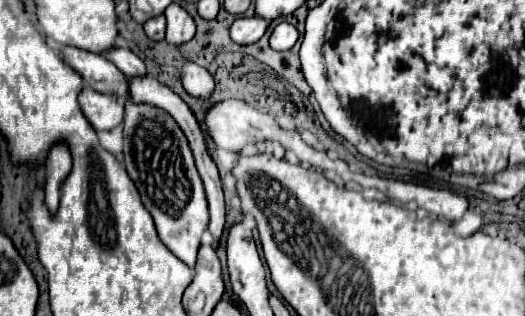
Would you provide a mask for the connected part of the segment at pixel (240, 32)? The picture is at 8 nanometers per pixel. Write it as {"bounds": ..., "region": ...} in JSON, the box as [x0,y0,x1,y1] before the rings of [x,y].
{"bounds":[230,16,268,44],"region":[[[242,16],[242,18],[236,18],[234,24],[230,26],[230,38],[236,44],[254,44],[264,36],[266,28],[268,28],[268,20],[260,16],[252,16],[252,18]]]}

